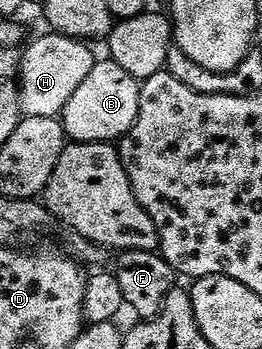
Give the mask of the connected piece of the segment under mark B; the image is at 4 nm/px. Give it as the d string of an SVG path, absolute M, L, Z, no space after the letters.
M109 58L99 59L94 65L92 74L84 78L84 83L72 94L68 106L64 106L61 114L62 129L75 144L109 144L121 141L128 135L140 114L141 83L128 74L128 70L120 70Z

